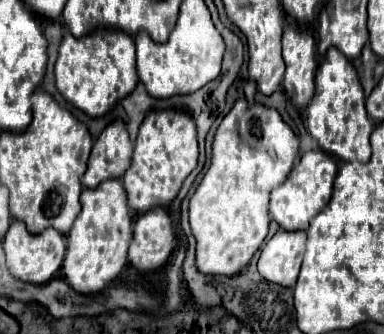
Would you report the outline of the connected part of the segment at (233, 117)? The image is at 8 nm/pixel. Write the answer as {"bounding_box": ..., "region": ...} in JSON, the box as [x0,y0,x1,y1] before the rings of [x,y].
{"bounding_box":[190,98,298,276],"region":[[[246,98],[236,100],[234,108],[220,122],[214,142],[212,142],[212,158],[210,166],[198,184],[194,196],[190,198],[190,228],[196,236],[196,264],[204,274],[224,274],[234,276],[244,270],[254,252],[262,246],[268,234],[268,196],[272,188],[282,184],[290,174],[294,162],[298,158],[298,138],[292,128],[284,122],[282,114],[274,106],[254,104],[250,106]]]}

